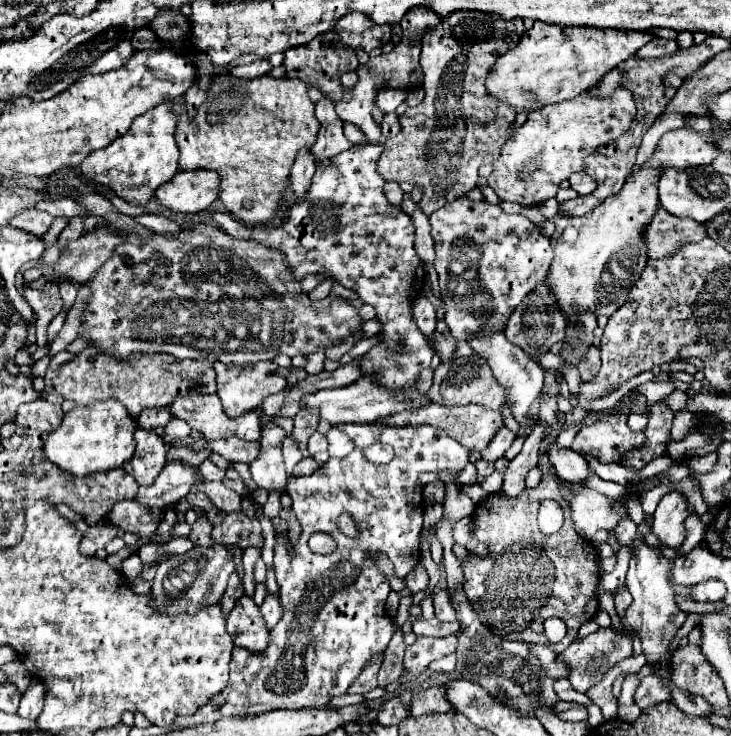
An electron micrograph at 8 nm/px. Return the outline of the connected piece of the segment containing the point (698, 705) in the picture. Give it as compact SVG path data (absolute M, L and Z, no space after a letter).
M672 692L672 702L686 714L690 716L706 716L712 712L710 704L700 698L700 696L692 696L688 692Z

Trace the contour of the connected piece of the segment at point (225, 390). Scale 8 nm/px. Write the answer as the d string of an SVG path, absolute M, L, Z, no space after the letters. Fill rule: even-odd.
M214 362L216 370L216 384L218 384L218 396L222 400L224 412L230 418L236 418L248 410L256 410L268 396L278 394L286 388L286 378L280 376L276 362L256 362L248 366L226 366L222 362Z

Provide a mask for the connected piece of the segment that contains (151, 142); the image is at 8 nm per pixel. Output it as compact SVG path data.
M166 98L160 106L154 106L152 110L136 118L130 130L116 138L116 142L102 150L94 150L80 164L84 176L110 188L118 194L118 198L126 202L146 204L154 196L154 190L178 172L178 146L174 140L174 132L180 114L174 110L174 104L176 100Z

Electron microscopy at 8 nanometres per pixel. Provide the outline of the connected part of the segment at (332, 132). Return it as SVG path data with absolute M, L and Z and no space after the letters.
M320 100L316 104L316 118L320 122L320 128L318 128L316 144L310 148L310 152L318 166L328 166L328 162L332 162L332 158L336 154L348 150L348 146L352 146L352 142L346 140L346 136L342 132L342 122L334 112L332 102Z

